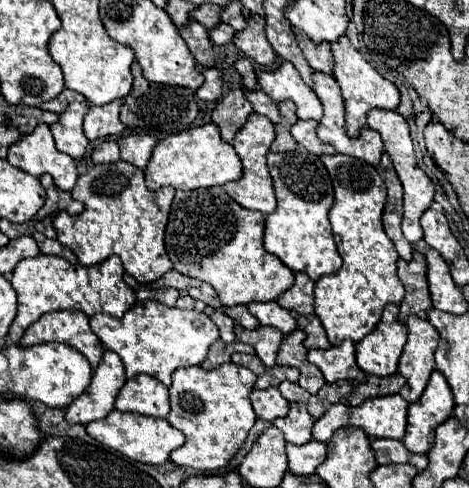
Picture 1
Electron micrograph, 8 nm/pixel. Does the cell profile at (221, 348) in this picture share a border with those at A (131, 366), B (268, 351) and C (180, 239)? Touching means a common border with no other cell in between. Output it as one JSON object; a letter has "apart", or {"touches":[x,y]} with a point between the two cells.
{"A":{"touches":[208,351]},"B":{"touches":[253,347]},"C":"apart"}

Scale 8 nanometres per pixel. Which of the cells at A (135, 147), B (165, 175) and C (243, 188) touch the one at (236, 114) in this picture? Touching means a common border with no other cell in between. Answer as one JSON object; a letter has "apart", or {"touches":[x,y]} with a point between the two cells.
{"A":"apart","B":{"touches":[220,133]},"C":{"touches":[240,127]}}

